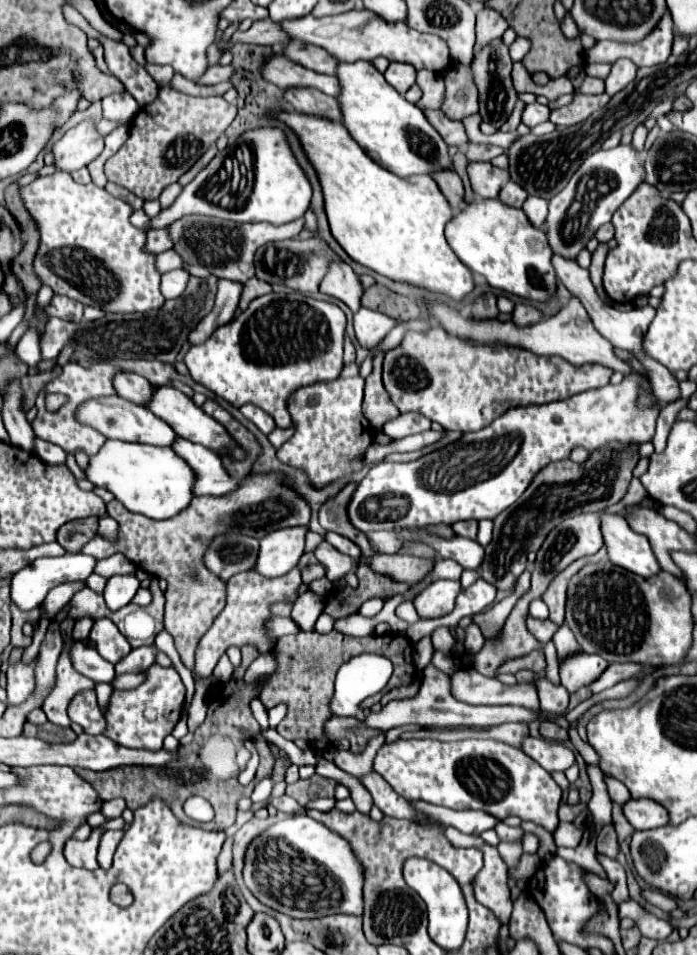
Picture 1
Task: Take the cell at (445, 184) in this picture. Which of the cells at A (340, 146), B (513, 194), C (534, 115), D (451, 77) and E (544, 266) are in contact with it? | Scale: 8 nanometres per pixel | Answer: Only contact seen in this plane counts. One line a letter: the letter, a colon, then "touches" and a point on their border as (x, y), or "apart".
A: touches (443, 194)
B: apart
C: apart
D: apart
E: touches (461, 210)

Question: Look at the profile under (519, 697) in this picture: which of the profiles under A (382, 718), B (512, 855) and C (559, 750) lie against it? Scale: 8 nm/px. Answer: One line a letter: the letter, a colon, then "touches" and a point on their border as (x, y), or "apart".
A: touches (485, 705)
B: apart
C: apart

